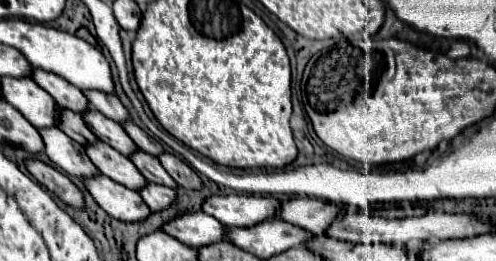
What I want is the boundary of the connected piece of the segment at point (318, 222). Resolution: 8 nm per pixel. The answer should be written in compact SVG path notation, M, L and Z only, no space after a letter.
M291 198L281 204L283 208L279 208L279 218L311 234L325 234L327 226L339 214L337 206L321 200L311 200L311 198Z

